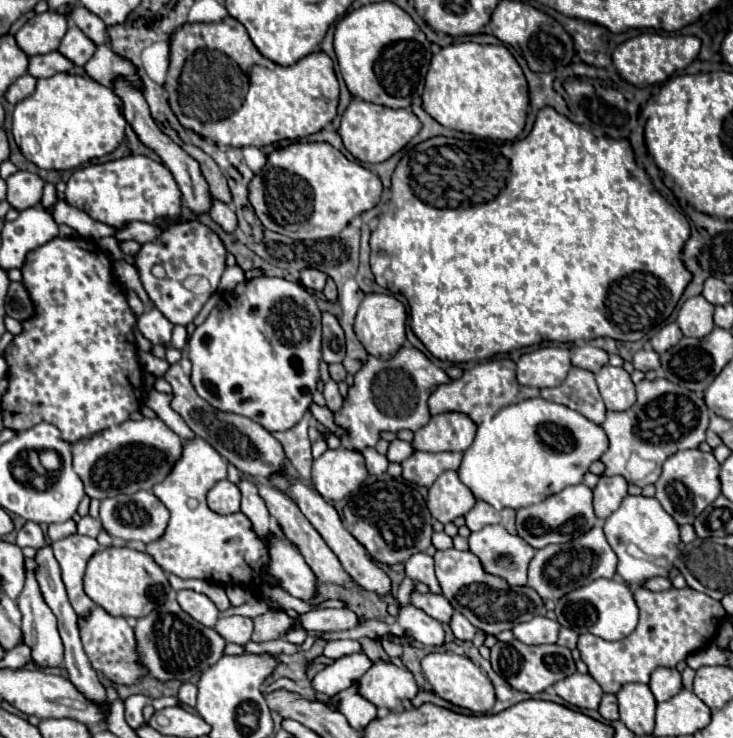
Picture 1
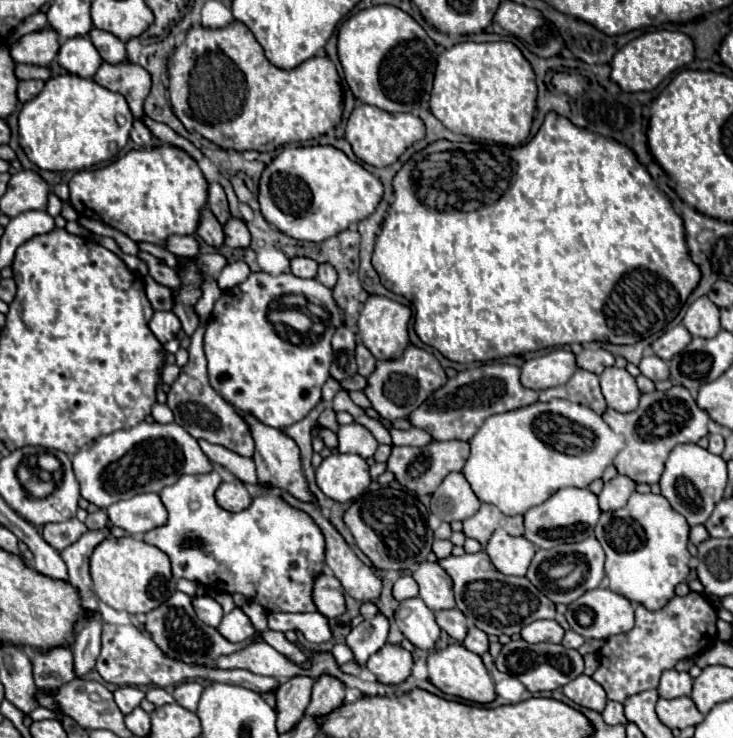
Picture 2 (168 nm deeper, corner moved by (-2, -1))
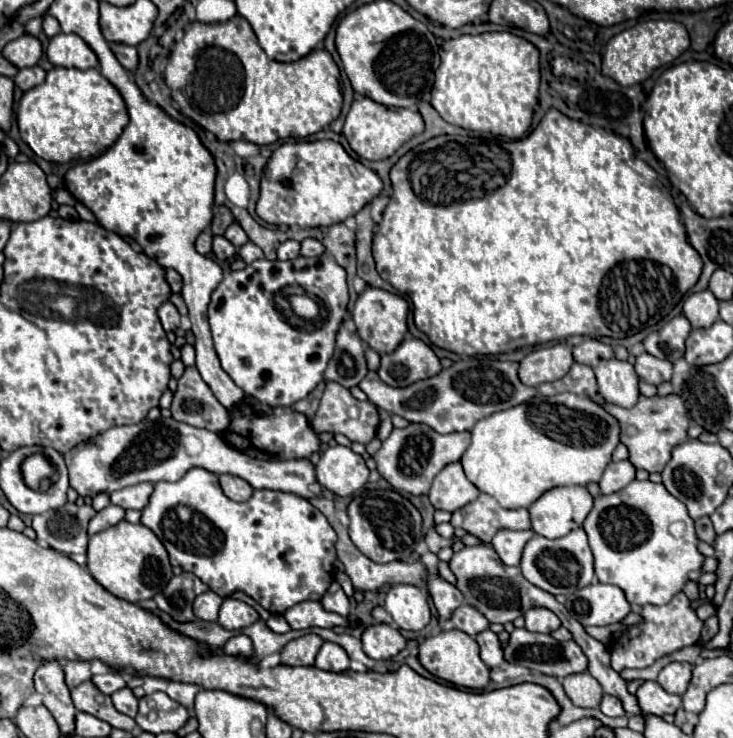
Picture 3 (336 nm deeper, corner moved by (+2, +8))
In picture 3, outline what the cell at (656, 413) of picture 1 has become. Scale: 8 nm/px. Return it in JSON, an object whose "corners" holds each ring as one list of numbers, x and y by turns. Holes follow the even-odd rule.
{"corners":[[673,393,667,397,641,395,637,405,631,409,611,405,611,403,603,401,601,397,597,399,597,403,619,421,619,425,621,425,619,439,629,449,629,461,635,465,635,469,645,469,647,473,663,471,663,467,671,459,671,449,687,439,687,429,689,429,687,413,689,411,687,411,685,399,681,399,681,395,673,395]]}

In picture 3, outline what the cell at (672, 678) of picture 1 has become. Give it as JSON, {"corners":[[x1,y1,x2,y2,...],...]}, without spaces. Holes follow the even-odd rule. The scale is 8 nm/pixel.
{"corners":[[669,663,661,669,657,683,675,695,683,695,687,691,687,685,691,681,691,665,689,663]]}

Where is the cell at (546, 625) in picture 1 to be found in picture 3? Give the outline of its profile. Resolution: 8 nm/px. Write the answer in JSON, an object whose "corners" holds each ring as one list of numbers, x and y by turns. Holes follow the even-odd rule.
{"corners":[[535,607,535,609,529,609,525,613,525,629,527,631,537,631,537,633,551,633,555,629,561,627,561,621,559,617,549,611,549,609,543,609,543,607]]}

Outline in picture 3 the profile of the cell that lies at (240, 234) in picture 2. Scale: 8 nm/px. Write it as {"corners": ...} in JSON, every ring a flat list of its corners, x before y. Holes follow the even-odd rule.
{"corners":[[231,223,231,225,227,227,227,231,225,231,225,237,227,237,237,249,249,241,249,237,245,235,245,231,243,231,243,227,241,227,239,223]]}

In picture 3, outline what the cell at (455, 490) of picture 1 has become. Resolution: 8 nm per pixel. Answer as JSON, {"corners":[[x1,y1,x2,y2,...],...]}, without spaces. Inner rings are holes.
{"corners":[[461,463,447,465,433,481,429,491,429,501,435,509,457,511,477,499,479,489,465,477]]}

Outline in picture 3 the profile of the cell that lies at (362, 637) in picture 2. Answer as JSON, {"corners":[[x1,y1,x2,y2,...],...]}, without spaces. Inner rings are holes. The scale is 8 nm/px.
{"corners":[[305,601,287,609,285,615,287,623,291,629,307,629,309,627,323,627,323,629,333,629,333,627,357,627,359,621,353,621,349,617,341,617,337,613,325,611,319,601]]}

